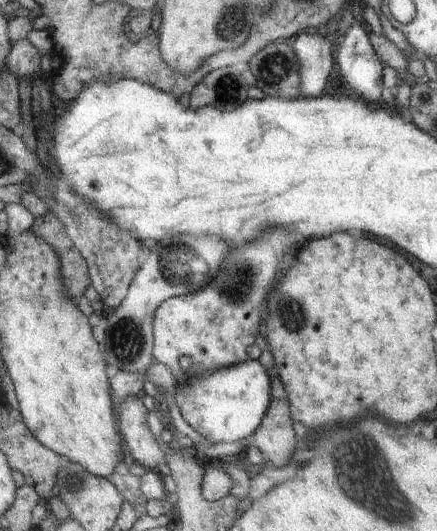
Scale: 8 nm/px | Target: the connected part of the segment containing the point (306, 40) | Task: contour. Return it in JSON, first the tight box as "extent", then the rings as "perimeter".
{"extent":[292,29,333,97],"perimeter":[[[321,29],[303,31],[295,36],[292,48],[299,58],[303,97],[321,97],[333,70],[331,37]]]}

